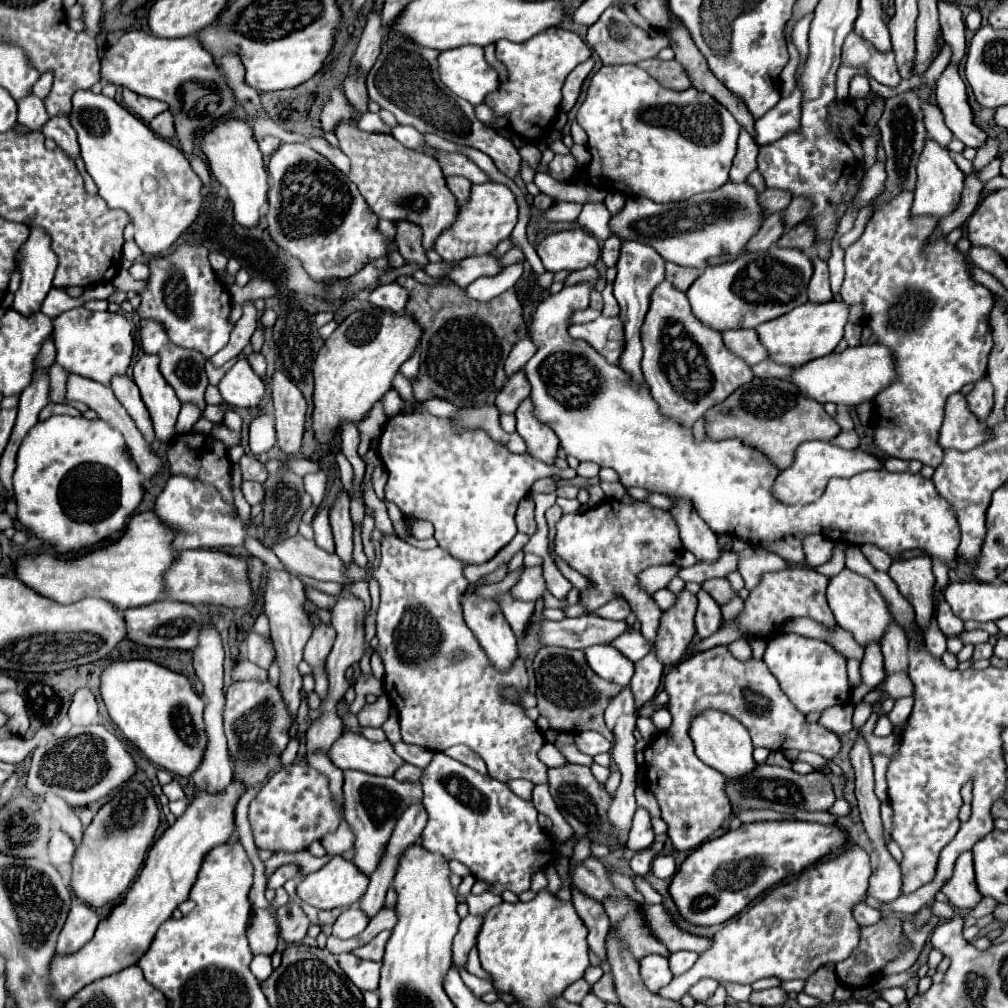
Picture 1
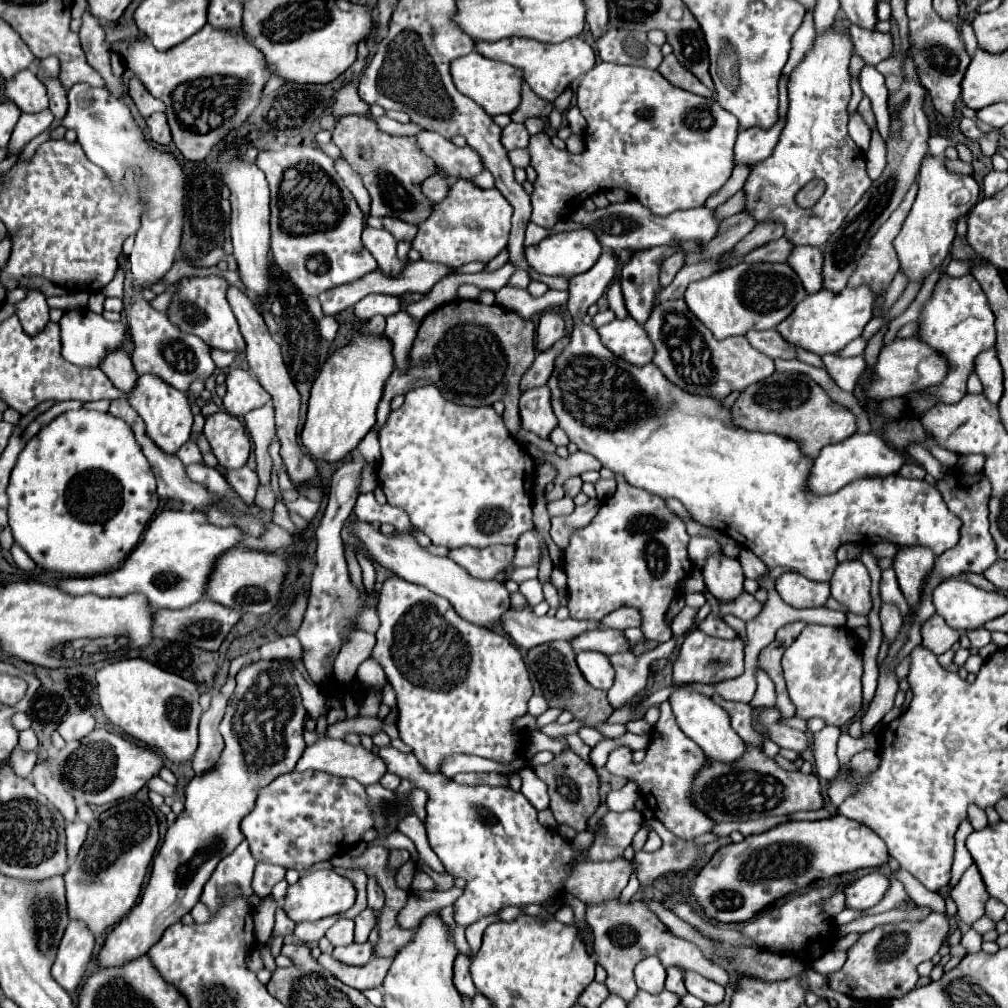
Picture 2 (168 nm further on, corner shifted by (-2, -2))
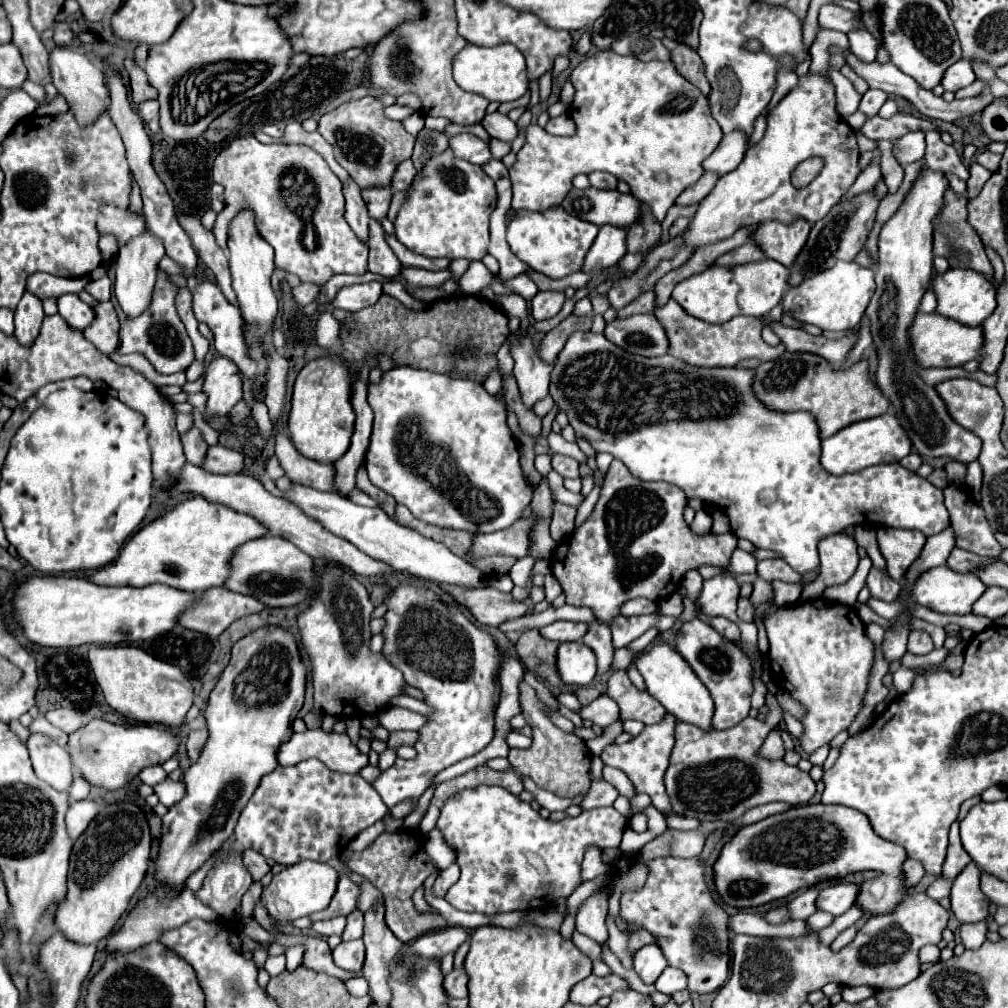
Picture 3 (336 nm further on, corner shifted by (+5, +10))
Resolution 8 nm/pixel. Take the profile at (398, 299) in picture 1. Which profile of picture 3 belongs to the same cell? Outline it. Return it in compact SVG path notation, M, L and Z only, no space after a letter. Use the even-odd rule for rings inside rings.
M368 282L368 284L354 284L342 288L332 304L336 308L342 308L346 312L358 312L362 308L374 306L378 298L382 296L382 284L380 282Z

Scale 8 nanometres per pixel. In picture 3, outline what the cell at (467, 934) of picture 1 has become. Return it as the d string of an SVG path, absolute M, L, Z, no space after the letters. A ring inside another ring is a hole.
M454 968L444 978L444 990L450 998L464 998L468 996L468 974L464 968Z

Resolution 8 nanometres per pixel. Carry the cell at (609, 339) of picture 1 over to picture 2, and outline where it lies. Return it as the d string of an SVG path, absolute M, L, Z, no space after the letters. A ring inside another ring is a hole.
M631 316L627 320L613 320L611 324L601 326L597 332L603 344L629 364L643 366L649 364L655 356L651 338L637 320L631 320Z

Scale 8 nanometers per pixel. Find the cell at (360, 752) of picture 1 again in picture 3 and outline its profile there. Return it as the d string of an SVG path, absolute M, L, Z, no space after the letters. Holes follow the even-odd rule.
M322 728L294 734L278 752L282 766L292 766L308 758L316 758L328 768L348 774L358 774L368 764L368 756L352 744L348 734L324 732Z

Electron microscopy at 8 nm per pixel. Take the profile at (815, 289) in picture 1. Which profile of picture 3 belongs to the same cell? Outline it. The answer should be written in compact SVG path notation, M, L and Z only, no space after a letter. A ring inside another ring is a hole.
M776 220L758 224L754 240L760 240L760 248L764 248L764 254L786 268L794 264L798 254L802 252L806 240L810 234L810 224L806 220L796 220L796 224L780 224Z

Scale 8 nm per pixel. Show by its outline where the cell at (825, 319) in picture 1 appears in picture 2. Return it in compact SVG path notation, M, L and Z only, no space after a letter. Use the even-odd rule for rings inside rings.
M847 286L839 294L831 290L819 290L815 294L809 294L803 302L799 302L795 312L791 312L791 316L787 316L787 320L783 320L777 326L777 330L787 342L799 344L809 352L815 352L819 356L835 354L841 348L845 348L851 340L861 336L865 324L873 318L873 302L875 294L871 294L871 288L867 286Z

